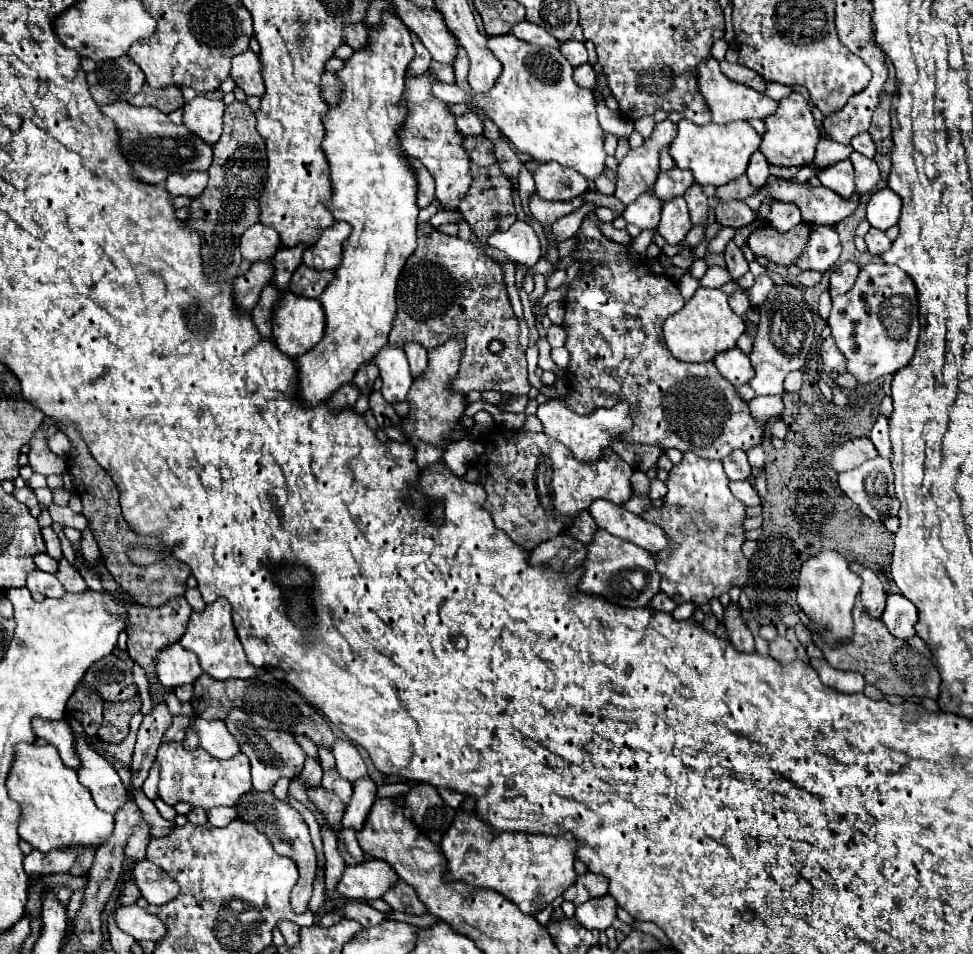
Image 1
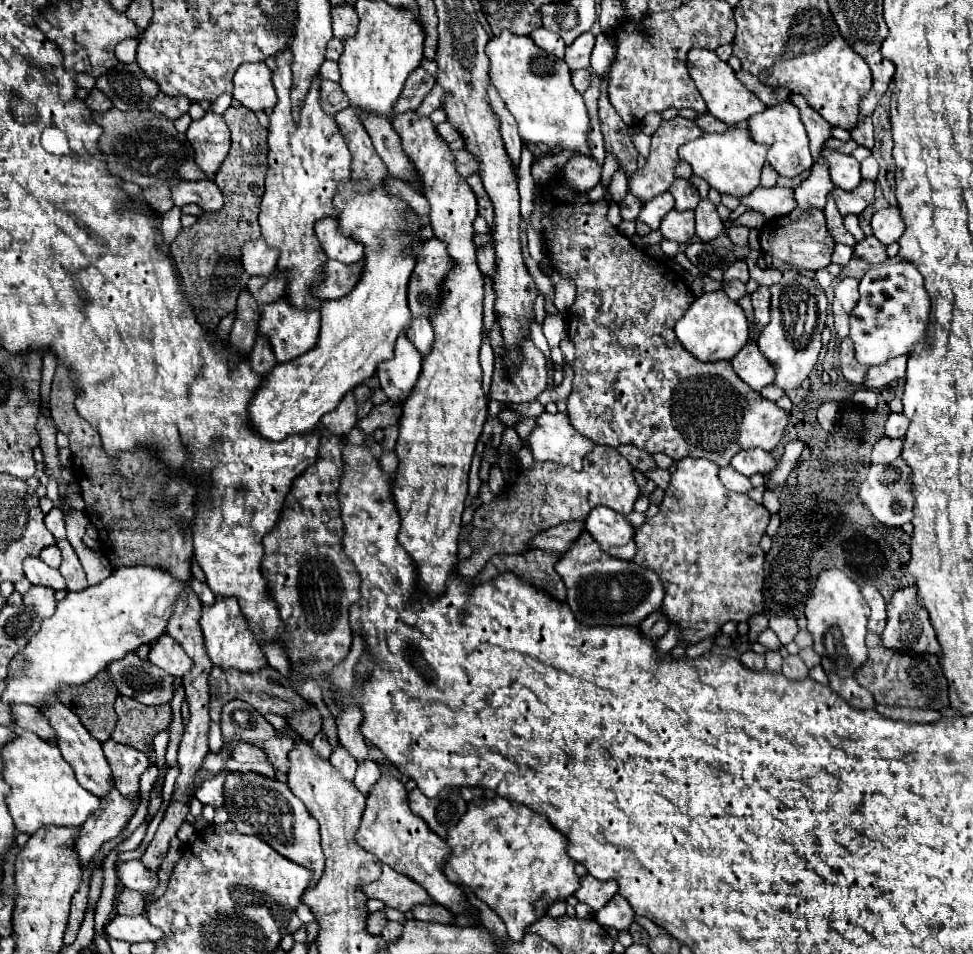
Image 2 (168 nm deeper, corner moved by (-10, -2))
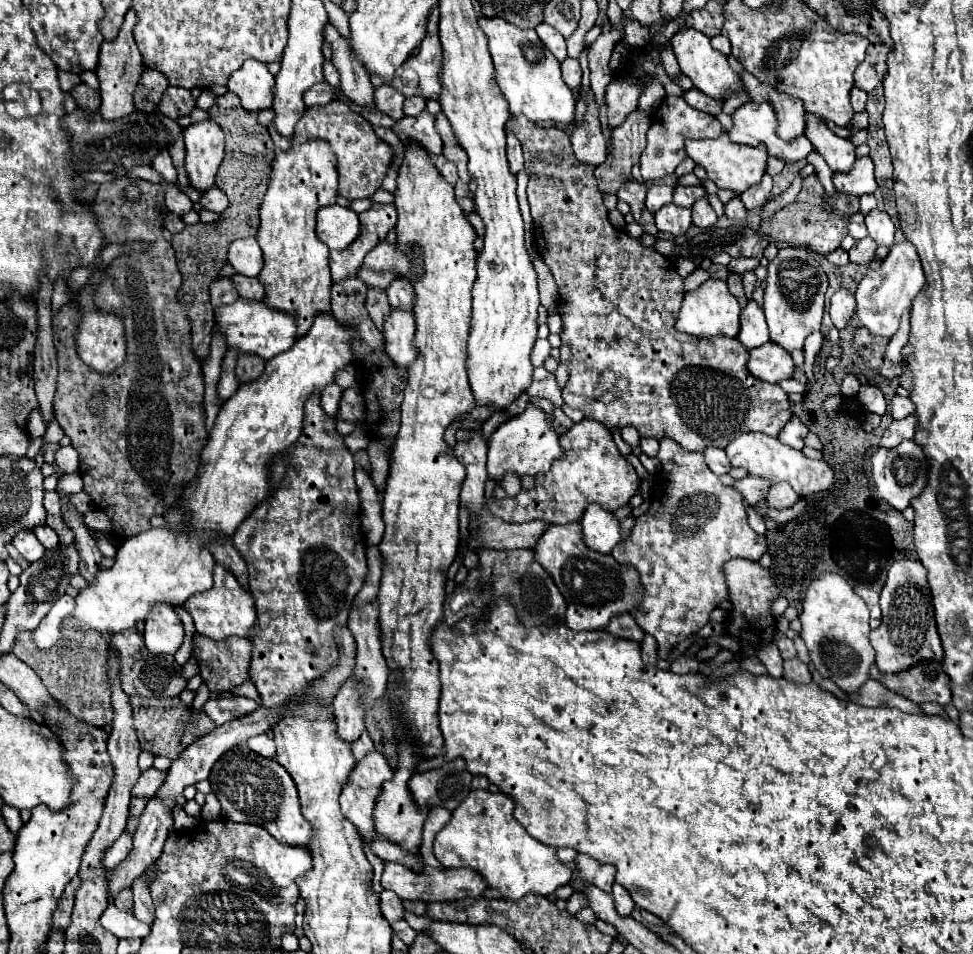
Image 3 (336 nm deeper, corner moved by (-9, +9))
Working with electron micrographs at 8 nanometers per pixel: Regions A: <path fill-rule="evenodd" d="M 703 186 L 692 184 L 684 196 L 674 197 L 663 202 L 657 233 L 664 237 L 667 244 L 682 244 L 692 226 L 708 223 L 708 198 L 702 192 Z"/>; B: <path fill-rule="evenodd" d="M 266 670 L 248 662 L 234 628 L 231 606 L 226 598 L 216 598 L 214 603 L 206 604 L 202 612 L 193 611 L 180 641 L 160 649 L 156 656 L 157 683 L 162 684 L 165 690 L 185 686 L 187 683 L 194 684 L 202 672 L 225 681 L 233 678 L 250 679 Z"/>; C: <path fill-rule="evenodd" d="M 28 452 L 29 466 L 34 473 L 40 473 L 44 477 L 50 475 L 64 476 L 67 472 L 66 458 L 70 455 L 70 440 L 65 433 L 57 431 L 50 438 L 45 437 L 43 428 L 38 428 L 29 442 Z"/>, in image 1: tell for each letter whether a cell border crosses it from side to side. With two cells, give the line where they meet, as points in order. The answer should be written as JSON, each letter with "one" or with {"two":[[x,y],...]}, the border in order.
{"A":{"two":[[683,196],[682,198],[686,203],[689,214],[689,221],[693,225]]},"B":{"two":[[178,642],[195,654],[202,671]]},"C":{"two":[[47,438],[47,446],[64,459]]}}

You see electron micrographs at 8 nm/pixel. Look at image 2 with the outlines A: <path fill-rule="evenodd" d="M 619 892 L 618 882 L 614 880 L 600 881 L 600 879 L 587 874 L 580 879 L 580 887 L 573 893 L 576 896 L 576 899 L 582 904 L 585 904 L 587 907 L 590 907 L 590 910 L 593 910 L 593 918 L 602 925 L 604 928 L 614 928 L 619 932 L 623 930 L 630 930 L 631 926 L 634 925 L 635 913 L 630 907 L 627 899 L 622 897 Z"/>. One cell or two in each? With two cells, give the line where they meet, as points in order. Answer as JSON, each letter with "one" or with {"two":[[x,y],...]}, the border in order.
{"A":{"two":[[618,893],[606,902],[594,913]]}}

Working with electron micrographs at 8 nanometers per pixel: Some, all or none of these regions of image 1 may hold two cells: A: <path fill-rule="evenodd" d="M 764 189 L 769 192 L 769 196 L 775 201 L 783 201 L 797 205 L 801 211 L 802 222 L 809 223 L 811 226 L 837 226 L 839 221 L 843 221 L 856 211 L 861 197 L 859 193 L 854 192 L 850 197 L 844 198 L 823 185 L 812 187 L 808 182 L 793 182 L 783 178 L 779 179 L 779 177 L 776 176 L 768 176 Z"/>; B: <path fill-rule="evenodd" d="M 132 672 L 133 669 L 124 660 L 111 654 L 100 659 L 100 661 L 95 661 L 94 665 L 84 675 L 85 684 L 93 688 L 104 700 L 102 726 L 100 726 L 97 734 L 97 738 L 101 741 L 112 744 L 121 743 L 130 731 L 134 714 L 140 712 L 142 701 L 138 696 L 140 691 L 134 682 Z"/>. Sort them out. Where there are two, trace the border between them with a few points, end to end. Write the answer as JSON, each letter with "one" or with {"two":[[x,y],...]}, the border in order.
{"A":"one","B":{"two":[[137,696],[122,701],[104,702]]}}

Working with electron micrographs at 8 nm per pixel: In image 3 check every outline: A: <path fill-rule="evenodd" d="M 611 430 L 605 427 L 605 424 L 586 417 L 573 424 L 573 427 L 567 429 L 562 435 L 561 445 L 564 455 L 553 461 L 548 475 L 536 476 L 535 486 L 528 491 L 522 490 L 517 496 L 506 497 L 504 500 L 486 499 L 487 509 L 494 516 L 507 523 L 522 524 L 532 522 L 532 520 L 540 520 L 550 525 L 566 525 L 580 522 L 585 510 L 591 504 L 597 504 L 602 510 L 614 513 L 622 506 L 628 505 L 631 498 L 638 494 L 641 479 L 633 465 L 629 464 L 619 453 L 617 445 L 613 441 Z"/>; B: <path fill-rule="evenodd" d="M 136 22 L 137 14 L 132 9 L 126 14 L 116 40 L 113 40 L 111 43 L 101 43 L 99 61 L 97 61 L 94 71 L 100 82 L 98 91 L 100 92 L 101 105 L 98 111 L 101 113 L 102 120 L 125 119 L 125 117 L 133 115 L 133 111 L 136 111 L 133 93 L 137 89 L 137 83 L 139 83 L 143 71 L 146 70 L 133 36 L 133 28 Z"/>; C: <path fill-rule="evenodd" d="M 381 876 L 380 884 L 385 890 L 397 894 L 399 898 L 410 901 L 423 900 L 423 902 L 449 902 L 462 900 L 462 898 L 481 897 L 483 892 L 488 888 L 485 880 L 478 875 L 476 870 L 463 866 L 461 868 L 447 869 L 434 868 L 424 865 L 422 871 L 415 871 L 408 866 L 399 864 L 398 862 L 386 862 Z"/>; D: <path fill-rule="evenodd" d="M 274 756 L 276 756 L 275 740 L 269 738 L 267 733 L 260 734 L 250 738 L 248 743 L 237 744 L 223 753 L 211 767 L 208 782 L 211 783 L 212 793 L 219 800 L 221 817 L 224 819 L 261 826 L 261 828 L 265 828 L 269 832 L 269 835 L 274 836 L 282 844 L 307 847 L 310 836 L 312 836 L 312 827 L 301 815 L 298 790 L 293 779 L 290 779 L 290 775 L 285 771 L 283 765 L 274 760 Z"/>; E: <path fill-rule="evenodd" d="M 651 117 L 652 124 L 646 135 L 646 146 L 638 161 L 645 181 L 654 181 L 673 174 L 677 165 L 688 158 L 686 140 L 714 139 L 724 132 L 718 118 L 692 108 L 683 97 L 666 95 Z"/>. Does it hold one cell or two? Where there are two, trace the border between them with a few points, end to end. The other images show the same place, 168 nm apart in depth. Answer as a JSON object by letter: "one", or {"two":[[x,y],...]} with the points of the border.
{"A":"one","B":"one","C":"one","D":{"two":[[248,743],[257,753],[273,758]]},"E":"one"}

